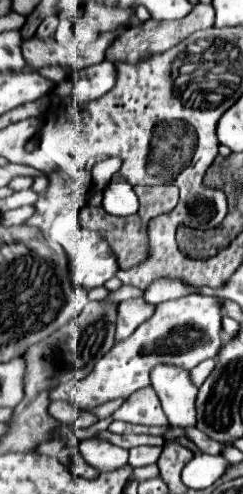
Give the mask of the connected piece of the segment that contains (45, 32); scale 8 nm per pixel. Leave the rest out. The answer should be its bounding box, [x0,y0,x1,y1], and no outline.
[36,17,58,39]

